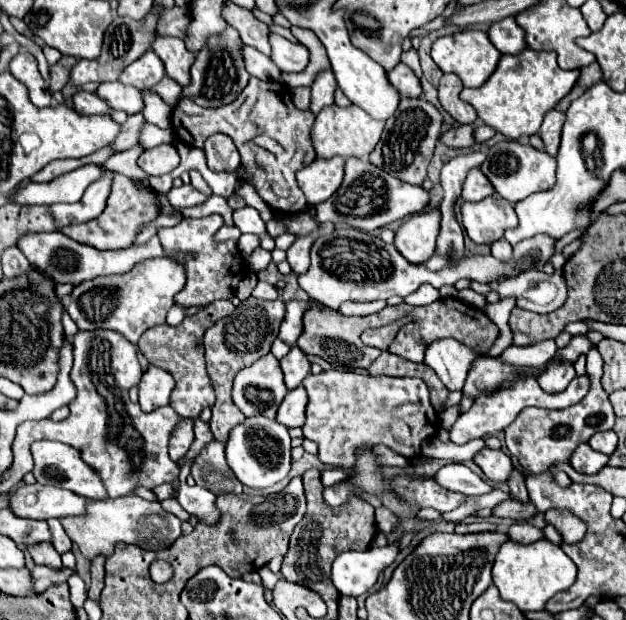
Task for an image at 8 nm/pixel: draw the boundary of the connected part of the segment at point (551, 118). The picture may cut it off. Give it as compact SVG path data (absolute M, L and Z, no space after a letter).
M551 109L545 119L543 119L543 125L541 125L541 139L545 143L545 151L555 157L557 151L559 151L559 143L561 143L561 129L563 129L563 123L565 123L565 113L557 111L557 109Z

